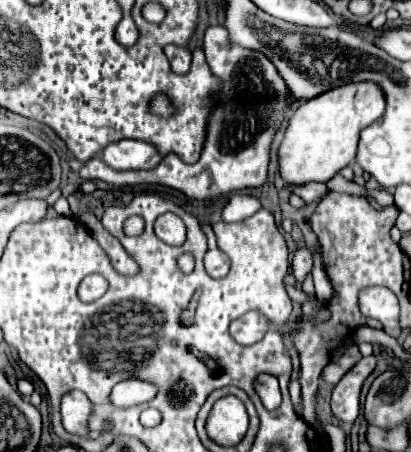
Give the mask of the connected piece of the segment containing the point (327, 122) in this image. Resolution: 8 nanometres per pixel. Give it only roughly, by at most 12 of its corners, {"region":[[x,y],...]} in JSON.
{"region":[[373,82],[331,88],[289,118],[287,184],[329,182],[385,114]]}

